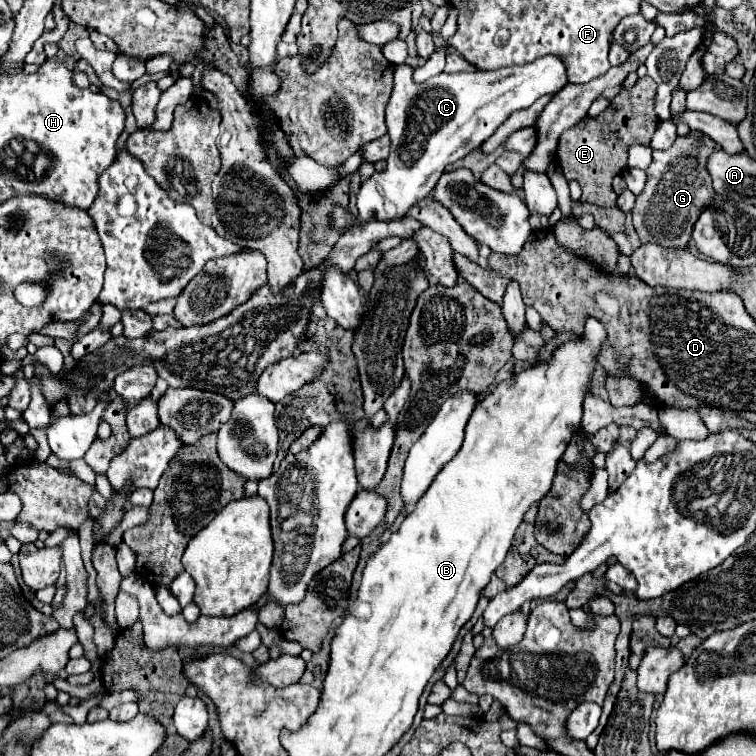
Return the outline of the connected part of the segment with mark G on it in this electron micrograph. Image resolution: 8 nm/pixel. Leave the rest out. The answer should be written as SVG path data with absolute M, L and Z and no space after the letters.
M691 133L689 137L677 137L677 141L667 151L653 151L653 163L647 169L645 191L637 197L635 209L631 211L633 227L635 227L641 243L657 243L657 245L665 245L665 247L687 247L699 213L703 209L707 209L715 197L715 191L711 187L711 177L705 169L705 161L711 153L719 151L719 145L715 141L711 141L709 137L703 137L703 135L693 137L693 135L695 133Z

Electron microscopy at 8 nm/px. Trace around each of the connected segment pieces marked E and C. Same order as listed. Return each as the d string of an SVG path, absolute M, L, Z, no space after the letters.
M651 77L639 78L633 89L621 89L609 103L609 107L599 117L585 117L583 131L571 129L563 133L557 145L557 163L567 181L577 181L583 189L581 201L599 205L599 207L615 207L617 195L611 189L611 181L615 175L621 175L627 169L627 149L631 143L649 145L659 125L659 117L655 113L653 99L657 83Z
M555 55L539 57L529 65L501 67L493 71L439 73L423 85L413 81L409 65L397 65L393 93L385 107L385 125L391 139L387 169L365 181L357 195L359 219L391 221L403 217L417 201L425 199L441 173L451 163L481 147L497 127L519 109L527 109L541 95L557 93L567 83L565 65Z

